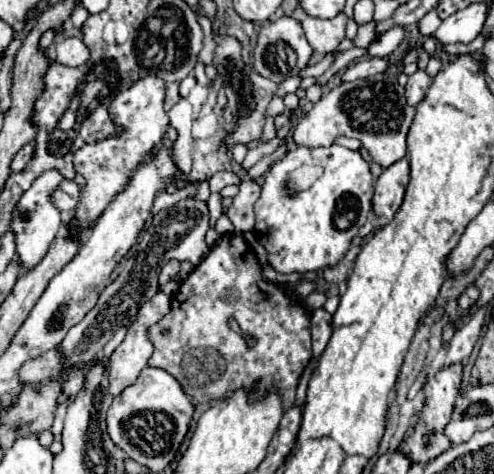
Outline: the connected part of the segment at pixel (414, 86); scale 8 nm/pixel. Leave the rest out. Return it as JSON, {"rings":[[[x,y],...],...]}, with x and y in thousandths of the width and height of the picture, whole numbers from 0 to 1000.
{"rings":[[[844,148],[836,160],[828,160],[828,173],[820,181],[820,207],[824,207],[824,219],[844,228],[852,219],[852,211],[860,207],[860,194],[868,190],[872,181],[872,165],[864,152],[856,148]]]}

